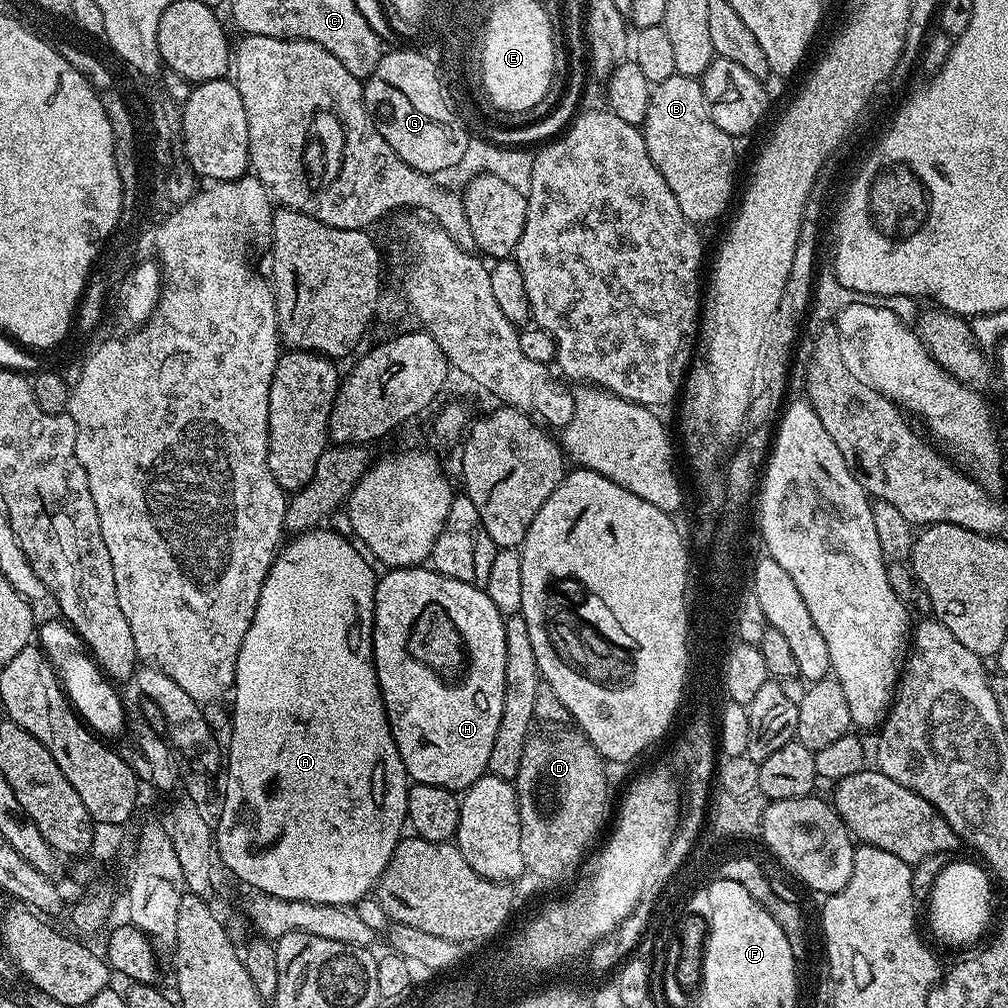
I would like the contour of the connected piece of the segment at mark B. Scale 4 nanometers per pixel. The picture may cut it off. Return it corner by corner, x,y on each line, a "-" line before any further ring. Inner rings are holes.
679,74
666,78
666,82
652,85
650,106
642,125
646,150
658,166
662,178
666,178
666,186
674,190
674,198
678,198
678,207
682,214
697,226
703,226
707,220
716,220
728,208
728,199
732,196
732,183
736,180
736,144
737,141
726,130
718,130
714,126
714,118
710,118
710,106
706,102
703,83
694,76

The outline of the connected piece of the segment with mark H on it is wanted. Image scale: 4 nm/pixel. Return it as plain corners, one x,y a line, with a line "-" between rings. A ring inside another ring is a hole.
428,566
394,568
385,571
377,579
374,622
372,623
372,657
392,737
398,746
398,754
404,763
404,771
415,783
442,786
453,790
466,790
478,777
488,772
490,750
494,750
494,734
498,734
498,722
502,722
502,702
506,686
506,630
504,629
504,621
505,617
501,615
484,588
476,588
473,584
458,582
454,578
443,576
441,572

